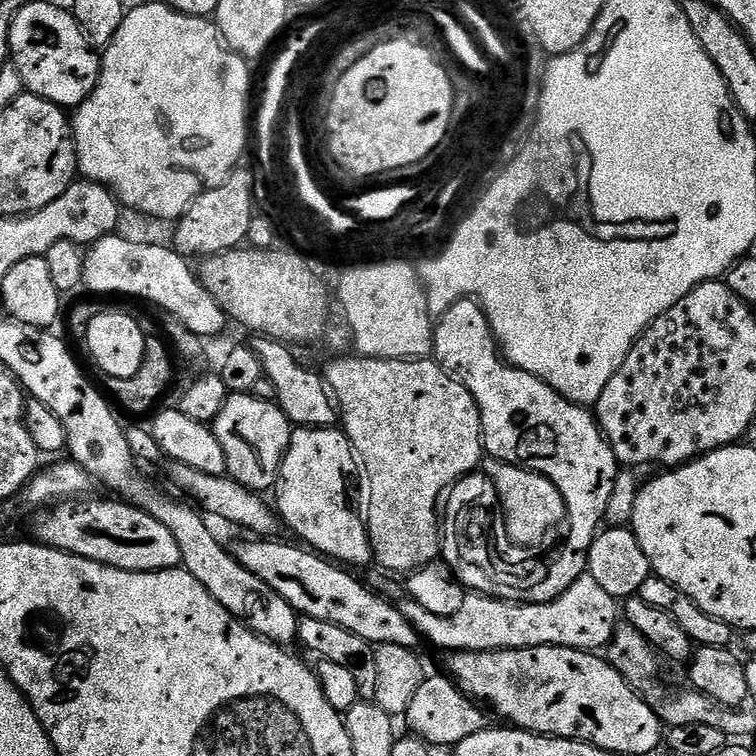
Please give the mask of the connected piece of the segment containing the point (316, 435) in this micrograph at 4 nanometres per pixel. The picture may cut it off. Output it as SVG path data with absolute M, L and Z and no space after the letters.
M339 427L331 428L296 428L290 438L290 446L282 458L280 473L276 479L275 511L279 519L288 523L297 541L303 542L311 551L341 565L372 564L372 544L368 540L368 526L363 515L356 513L352 500L348 497L348 479L358 472L358 457L352 450L348 435Z

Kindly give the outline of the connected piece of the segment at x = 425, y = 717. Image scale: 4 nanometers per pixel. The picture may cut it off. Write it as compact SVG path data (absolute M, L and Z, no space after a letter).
M429 675L414 692L406 713L411 735L420 737L425 744L453 747L461 744L470 734L478 734L489 727L490 720L484 717L485 709L470 699L447 675Z

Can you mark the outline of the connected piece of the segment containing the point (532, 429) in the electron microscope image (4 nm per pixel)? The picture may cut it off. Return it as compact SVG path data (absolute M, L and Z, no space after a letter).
M469 298L459 300L446 310L443 316L435 321L432 334L433 349L439 350L438 360L444 371L452 373L456 379L462 381L466 390L474 398L474 402L480 411L480 434L484 438L485 453L491 459L506 464L517 464L520 468L529 468L532 472L541 472L558 490L564 499L566 509L566 528L572 533L568 536L568 545L560 552L560 560L552 560L551 587L555 591L563 591L573 580L586 572L586 553L589 541L583 540L589 534L596 534L601 531L605 523L604 515L612 504L612 495L616 492L616 471L618 465L614 450L608 444L596 423L596 417L591 411L583 408L583 403L573 402L558 394L546 382L539 380L534 374L526 370L516 368L504 359L499 344L496 343L496 336L488 321L484 309Z

